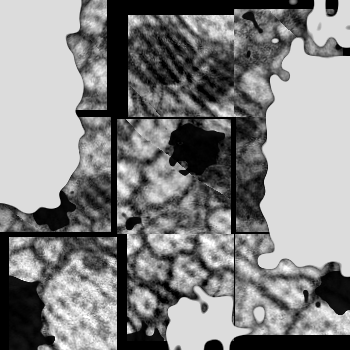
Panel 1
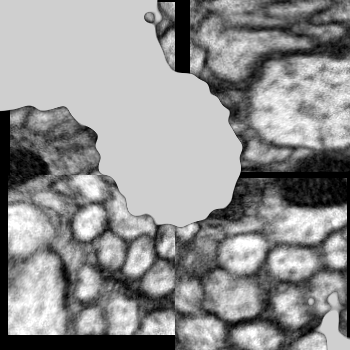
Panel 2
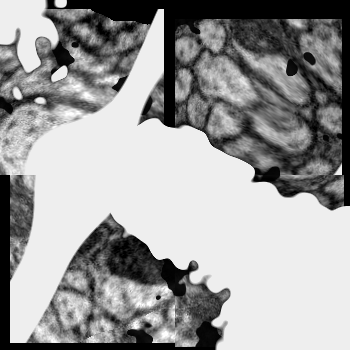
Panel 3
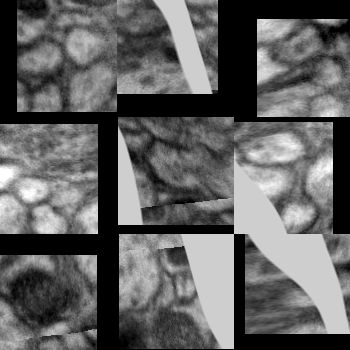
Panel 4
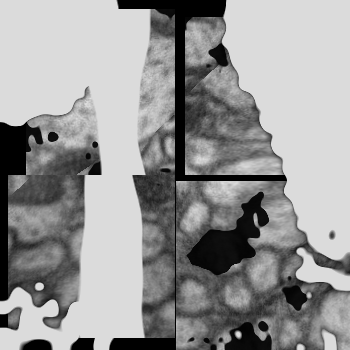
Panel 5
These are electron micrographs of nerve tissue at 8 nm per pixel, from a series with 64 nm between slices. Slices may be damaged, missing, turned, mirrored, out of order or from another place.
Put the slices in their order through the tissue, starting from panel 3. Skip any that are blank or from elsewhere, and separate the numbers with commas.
3, 2, 5, 4, 1

